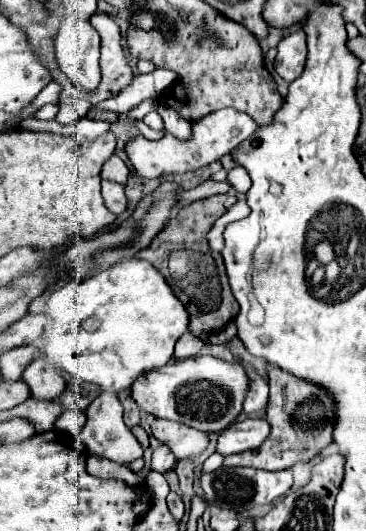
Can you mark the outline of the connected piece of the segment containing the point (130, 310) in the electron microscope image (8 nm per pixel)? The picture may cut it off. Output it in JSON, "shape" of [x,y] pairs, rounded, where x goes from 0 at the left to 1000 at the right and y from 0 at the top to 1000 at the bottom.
{"shape":[[[363,484],[216,535],[183,531],[134,554],[123,582],[123,670],[221,716],[276,727],[279,740],[238,768],[238,798],[216,817],[238,851],[325,874],[385,863],[385,836],[336,795],[320,744],[358,731],[380,708],[451,689],[473,674],[478,644],[516,621],[511,580],[429,505]]]}

